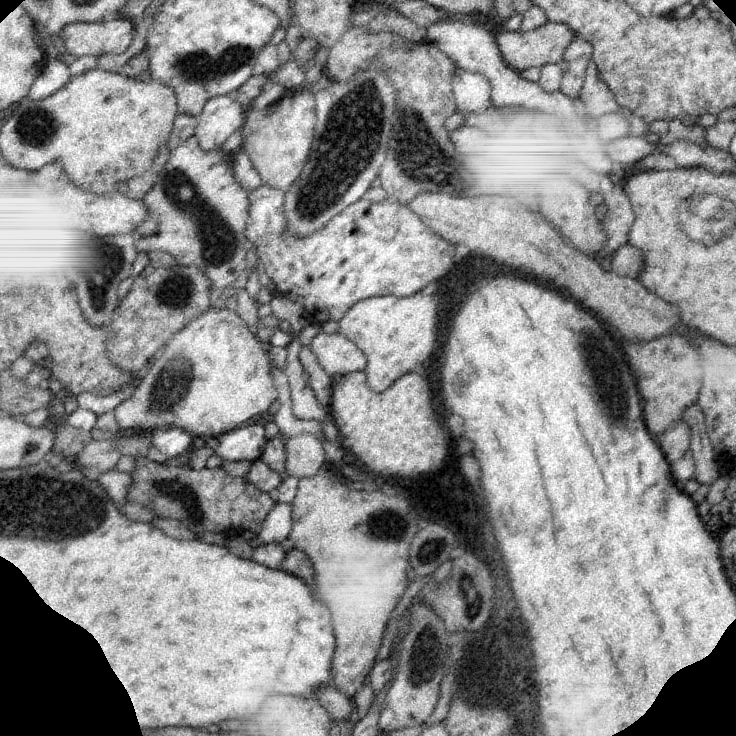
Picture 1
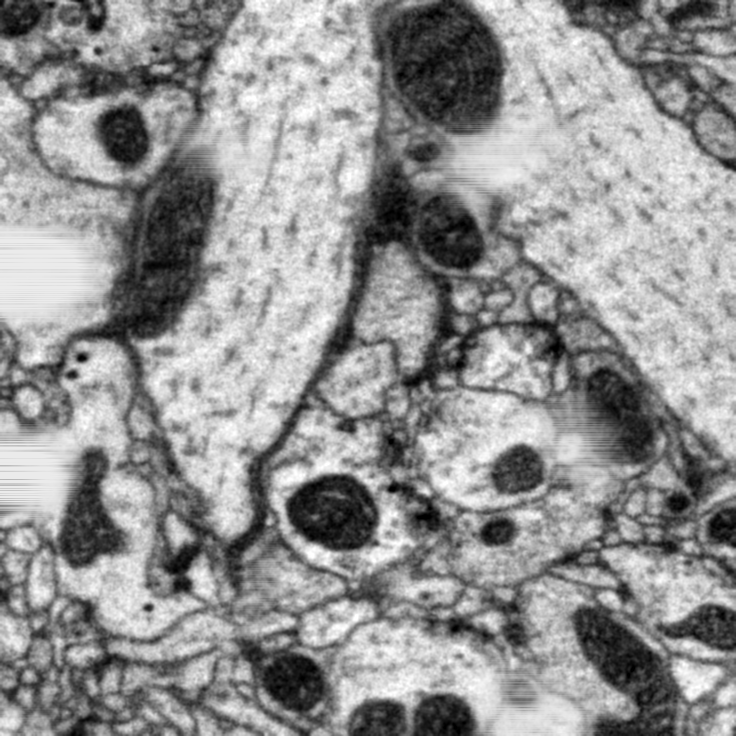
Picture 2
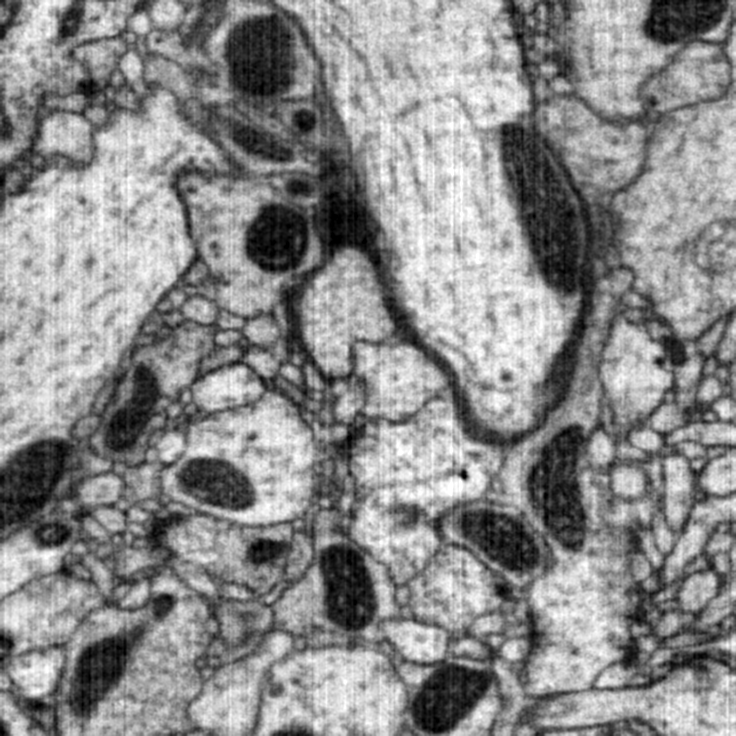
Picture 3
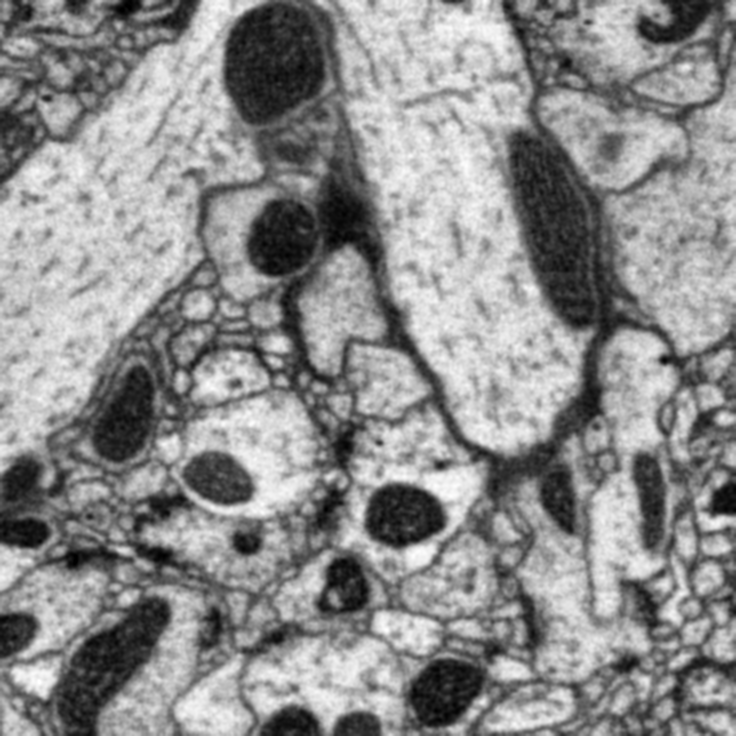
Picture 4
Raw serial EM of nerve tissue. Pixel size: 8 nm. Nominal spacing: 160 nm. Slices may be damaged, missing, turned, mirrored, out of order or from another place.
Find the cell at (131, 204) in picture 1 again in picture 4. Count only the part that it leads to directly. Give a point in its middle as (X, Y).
(211, 710)

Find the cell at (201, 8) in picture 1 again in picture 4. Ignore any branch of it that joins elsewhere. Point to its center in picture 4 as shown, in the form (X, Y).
(446, 693)

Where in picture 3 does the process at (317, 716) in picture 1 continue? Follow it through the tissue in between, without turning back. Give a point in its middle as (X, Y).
(70, 133)

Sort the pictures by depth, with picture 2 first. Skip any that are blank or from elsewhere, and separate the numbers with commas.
2, 4, 3, 1

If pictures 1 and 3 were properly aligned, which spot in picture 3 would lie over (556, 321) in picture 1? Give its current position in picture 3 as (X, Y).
(539, 275)

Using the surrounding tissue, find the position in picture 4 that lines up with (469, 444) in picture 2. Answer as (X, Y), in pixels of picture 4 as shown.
(266, 444)

